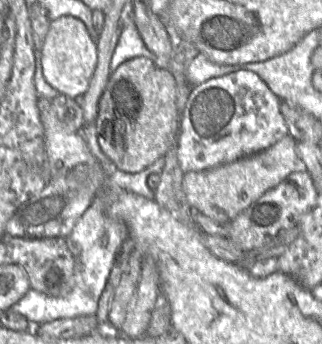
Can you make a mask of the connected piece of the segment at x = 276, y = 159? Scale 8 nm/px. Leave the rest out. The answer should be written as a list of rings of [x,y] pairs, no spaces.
[[[287,134],[271,147],[254,155],[215,168],[185,173],[182,187],[188,203],[192,208],[219,223],[231,222],[265,192],[303,167],[296,145],[295,139]]]

